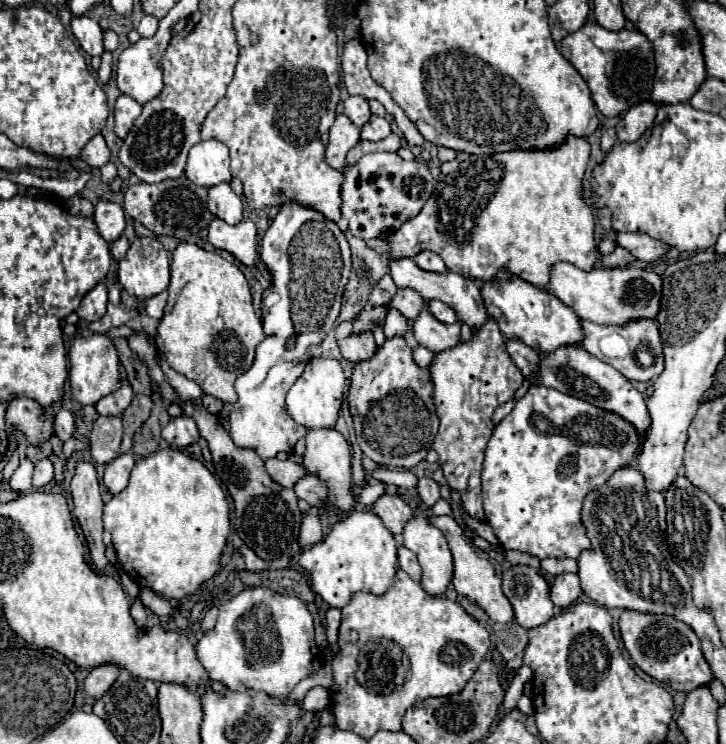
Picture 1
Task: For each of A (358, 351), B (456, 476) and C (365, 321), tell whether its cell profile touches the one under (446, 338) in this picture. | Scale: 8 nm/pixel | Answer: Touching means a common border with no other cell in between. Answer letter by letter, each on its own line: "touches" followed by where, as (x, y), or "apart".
A: apart
B: touches (449, 349)
C: apart

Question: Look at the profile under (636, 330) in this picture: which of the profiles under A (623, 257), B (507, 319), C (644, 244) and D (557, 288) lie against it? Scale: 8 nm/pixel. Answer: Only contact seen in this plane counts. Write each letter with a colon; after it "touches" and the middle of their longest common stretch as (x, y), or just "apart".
A: apart
B: touches (583, 332)
C: apart
D: touches (615, 325)

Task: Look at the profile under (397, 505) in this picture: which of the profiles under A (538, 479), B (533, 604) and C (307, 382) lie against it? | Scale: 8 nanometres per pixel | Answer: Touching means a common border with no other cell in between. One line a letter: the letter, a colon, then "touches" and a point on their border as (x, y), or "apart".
A: apart
B: apart
C: apart

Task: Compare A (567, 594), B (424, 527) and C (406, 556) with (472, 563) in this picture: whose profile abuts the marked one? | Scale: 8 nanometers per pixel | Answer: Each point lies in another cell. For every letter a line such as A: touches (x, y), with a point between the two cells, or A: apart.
A: apart
B: touches (447, 544)
C: apart

